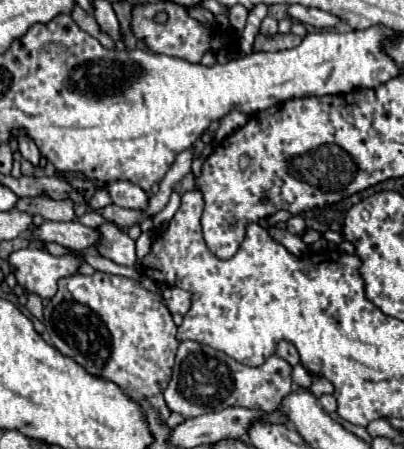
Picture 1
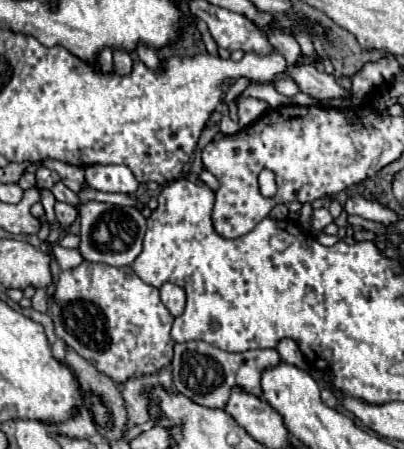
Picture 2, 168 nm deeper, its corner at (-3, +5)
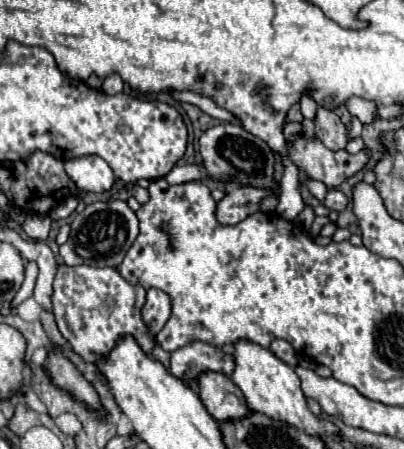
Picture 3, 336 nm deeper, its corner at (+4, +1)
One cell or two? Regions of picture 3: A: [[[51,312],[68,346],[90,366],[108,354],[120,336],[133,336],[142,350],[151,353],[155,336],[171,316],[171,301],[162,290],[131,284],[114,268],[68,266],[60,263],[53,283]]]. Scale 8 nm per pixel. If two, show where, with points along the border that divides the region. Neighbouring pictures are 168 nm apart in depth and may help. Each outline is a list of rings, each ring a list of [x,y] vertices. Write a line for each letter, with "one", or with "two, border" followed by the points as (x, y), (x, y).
A: two, border (147, 289), (143, 303), (140, 306), (140, 319), (154, 337)

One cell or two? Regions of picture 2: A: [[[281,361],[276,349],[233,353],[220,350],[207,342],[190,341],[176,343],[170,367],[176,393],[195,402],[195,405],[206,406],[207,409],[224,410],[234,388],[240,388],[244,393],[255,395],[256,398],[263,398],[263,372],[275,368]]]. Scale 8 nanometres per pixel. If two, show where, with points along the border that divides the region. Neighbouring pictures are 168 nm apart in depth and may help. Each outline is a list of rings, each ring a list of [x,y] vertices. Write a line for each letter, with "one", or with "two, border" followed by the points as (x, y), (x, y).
A: one

